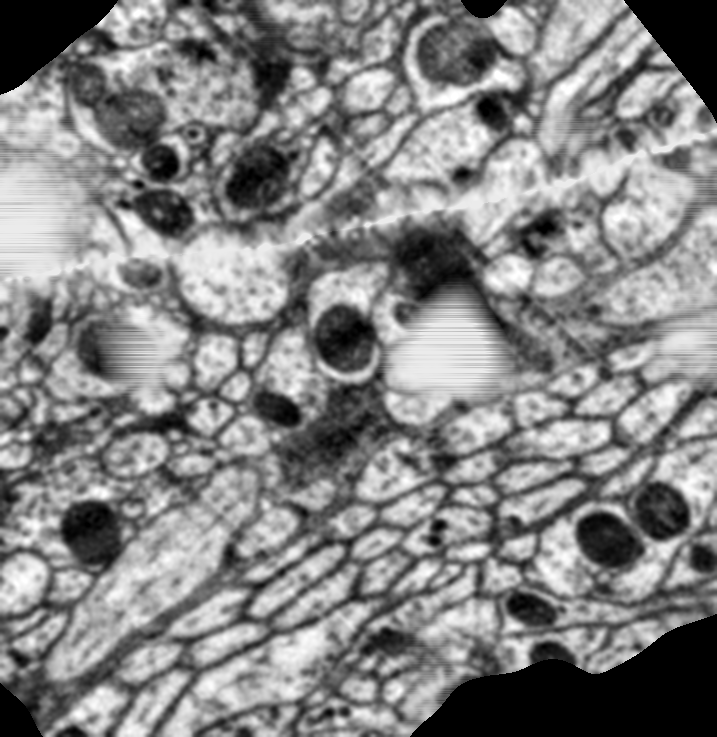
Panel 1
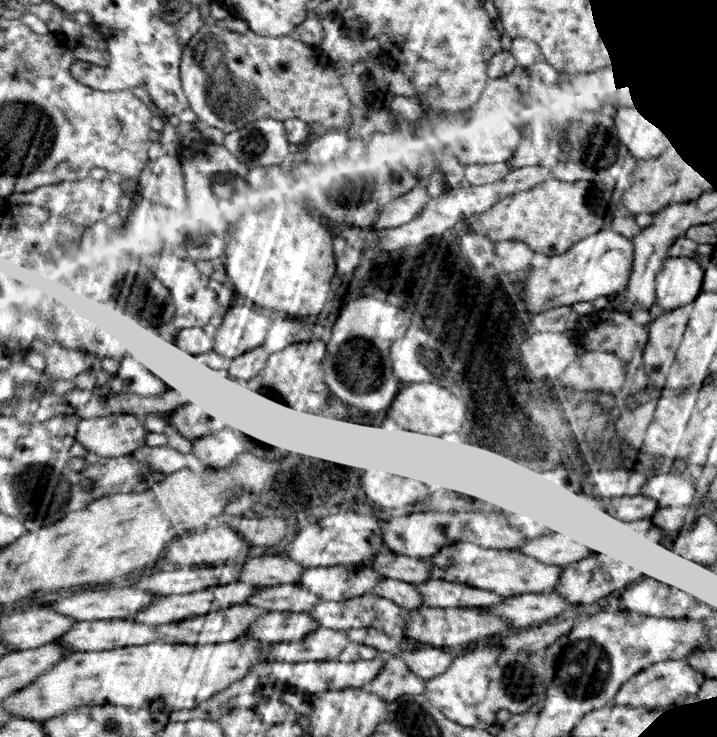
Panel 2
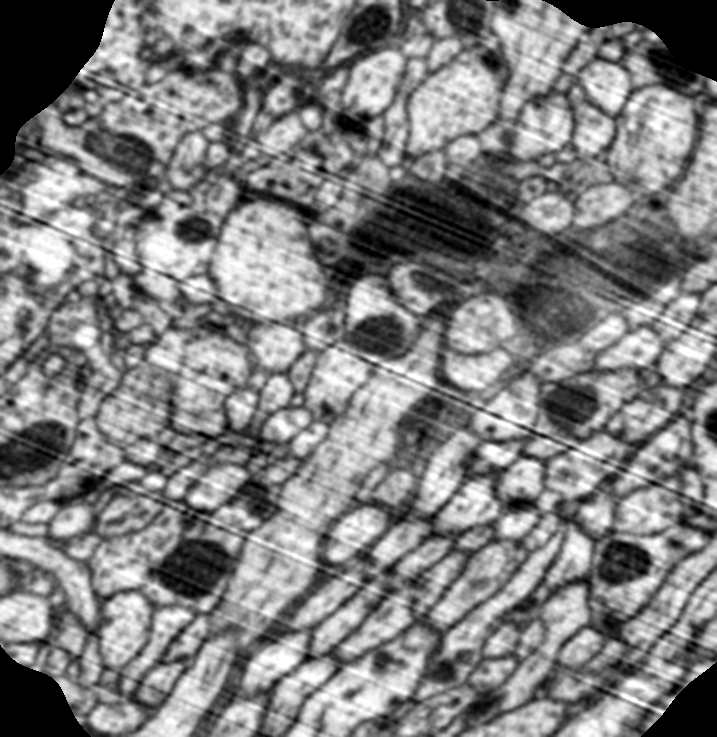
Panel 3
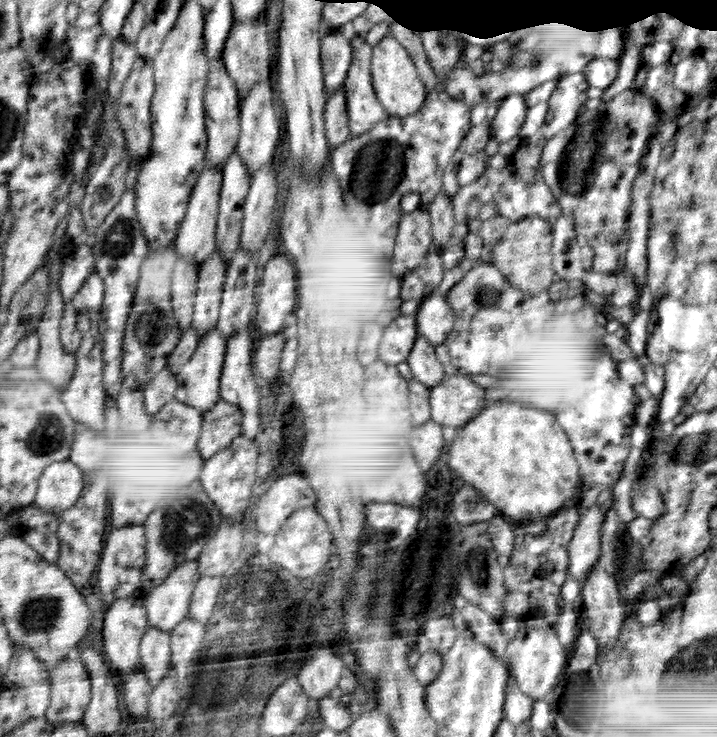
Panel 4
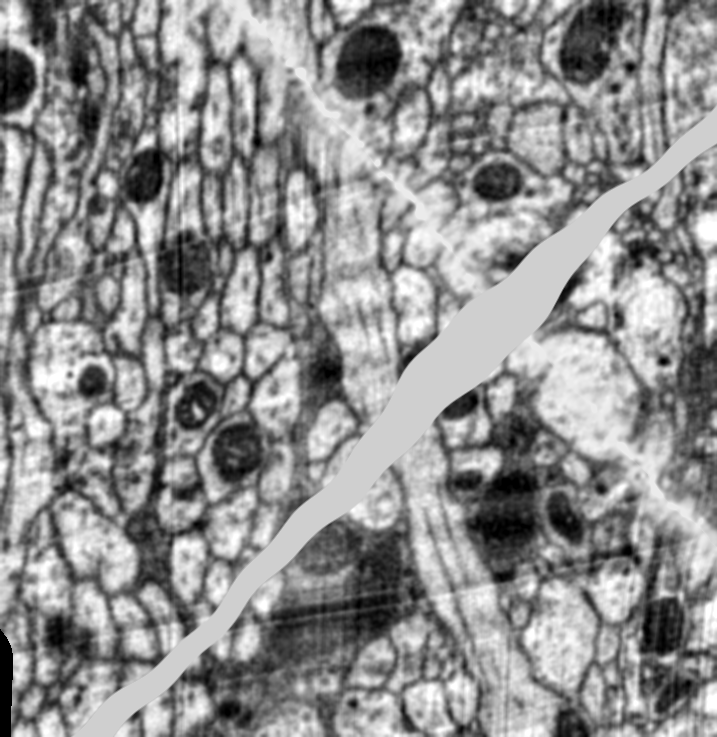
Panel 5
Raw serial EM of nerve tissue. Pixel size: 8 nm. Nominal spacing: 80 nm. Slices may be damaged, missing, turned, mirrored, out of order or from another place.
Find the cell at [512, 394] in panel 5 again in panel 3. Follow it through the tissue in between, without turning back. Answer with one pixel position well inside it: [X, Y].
[323, 327]

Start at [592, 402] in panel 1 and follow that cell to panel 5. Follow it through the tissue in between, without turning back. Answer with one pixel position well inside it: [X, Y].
[227, 526]

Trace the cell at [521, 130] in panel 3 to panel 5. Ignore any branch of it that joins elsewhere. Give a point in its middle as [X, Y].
[464, 694]

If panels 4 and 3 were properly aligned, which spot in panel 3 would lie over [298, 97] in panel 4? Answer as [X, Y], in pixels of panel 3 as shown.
[211, 674]

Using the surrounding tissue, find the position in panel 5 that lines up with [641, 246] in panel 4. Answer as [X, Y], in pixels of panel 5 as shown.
[654, 132]

